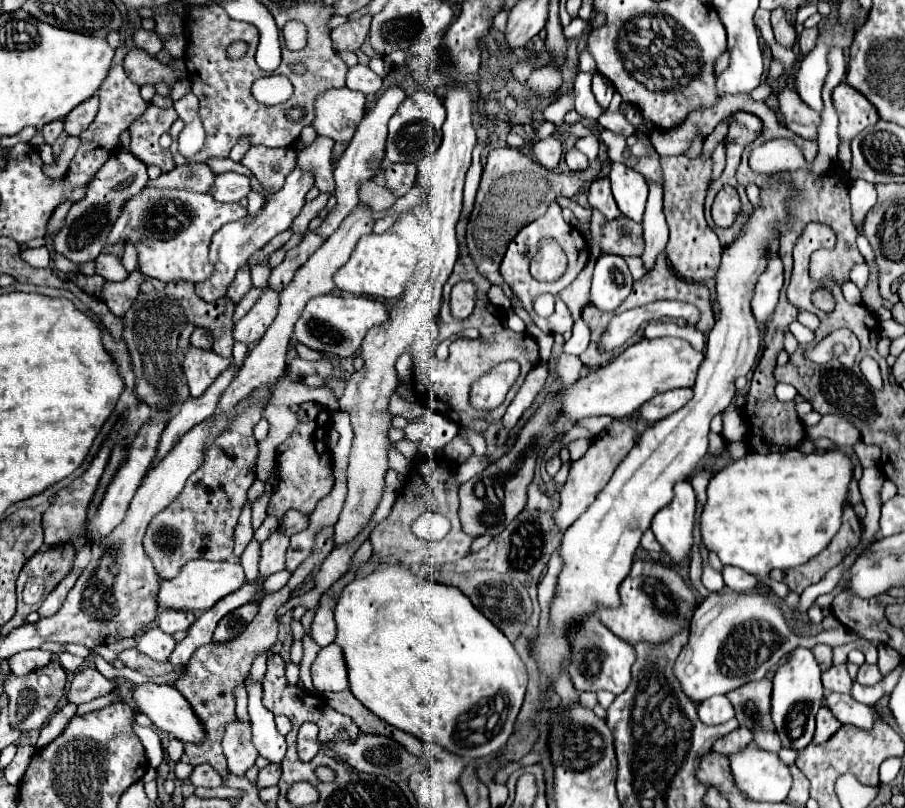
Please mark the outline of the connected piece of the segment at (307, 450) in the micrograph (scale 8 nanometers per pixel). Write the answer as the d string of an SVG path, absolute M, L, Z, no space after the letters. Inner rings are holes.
M303 403L297 415L299 415L299 427L295 427L295 431L277 449L281 483L269 501L269 513L277 515L279 519L287 509L299 509L301 513L309 515L315 509L317 501L325 497L333 487L331 453L325 447L317 447L315 439L311 437L315 435L315 421L329 421L329 413L319 403Z

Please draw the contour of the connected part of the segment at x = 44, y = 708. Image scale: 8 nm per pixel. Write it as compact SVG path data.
M49 663L41 669L35 669L23 677L17 677L15 673L7 673L3 679L3 691L9 697L9 723L13 729L19 729L21 733L27 733L31 729L41 729L51 715L55 715L57 705L65 693L67 673L61 667L61 663Z

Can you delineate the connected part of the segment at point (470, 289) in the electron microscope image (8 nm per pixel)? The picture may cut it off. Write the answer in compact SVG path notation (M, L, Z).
M457 283L453 287L453 315L455 317L469 317L475 307L477 287L473 283Z

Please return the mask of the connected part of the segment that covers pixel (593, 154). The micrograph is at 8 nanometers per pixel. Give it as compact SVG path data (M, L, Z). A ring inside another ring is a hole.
M587 135L587 137L581 137L577 139L575 147L587 155L589 161L595 161L597 159L597 151L599 151L599 137L595 135Z

